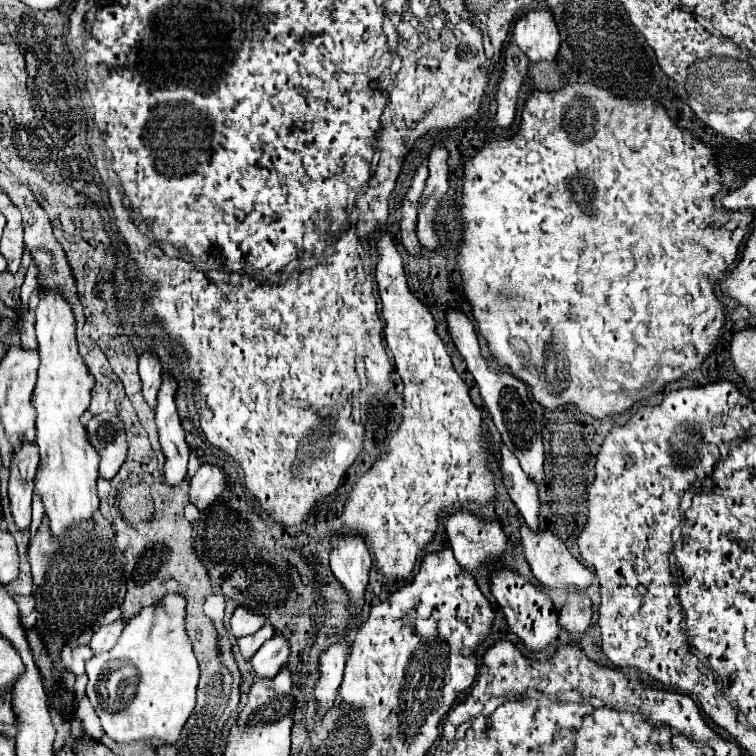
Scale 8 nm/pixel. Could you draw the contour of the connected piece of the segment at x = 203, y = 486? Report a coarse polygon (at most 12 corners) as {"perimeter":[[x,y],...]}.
{"perimeter":[[201,464],[189,500],[205,510],[227,486],[227,472]]}

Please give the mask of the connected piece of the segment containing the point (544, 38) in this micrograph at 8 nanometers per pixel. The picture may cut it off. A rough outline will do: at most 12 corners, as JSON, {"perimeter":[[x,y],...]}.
{"perimeter":[[525,10],[513,40],[531,62],[553,60],[559,30],[551,10]]}

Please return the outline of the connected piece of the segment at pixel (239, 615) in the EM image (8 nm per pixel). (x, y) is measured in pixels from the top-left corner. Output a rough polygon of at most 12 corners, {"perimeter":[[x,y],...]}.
{"perimeter":[[237,608],[231,634],[243,638],[255,634],[265,620],[249,608]]}

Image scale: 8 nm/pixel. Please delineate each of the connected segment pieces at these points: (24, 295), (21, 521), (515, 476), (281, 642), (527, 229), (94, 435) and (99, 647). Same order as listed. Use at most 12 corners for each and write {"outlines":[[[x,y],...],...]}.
{"outlines":[[[37,264],[27,270],[21,302],[29,302],[29,296],[37,286]],[[21,442],[11,460],[9,500],[15,524],[29,530],[39,452]],[[501,444],[501,480],[529,528],[541,528],[537,486]],[[275,634],[255,652],[259,678],[273,678],[287,664],[289,640]],[[651,96],[463,168],[497,370],[619,416],[715,350],[753,222]],[[103,412],[87,422],[101,454],[99,474],[111,480],[127,458],[123,422]],[[117,618],[93,634],[93,652],[111,650],[127,618]]]}

